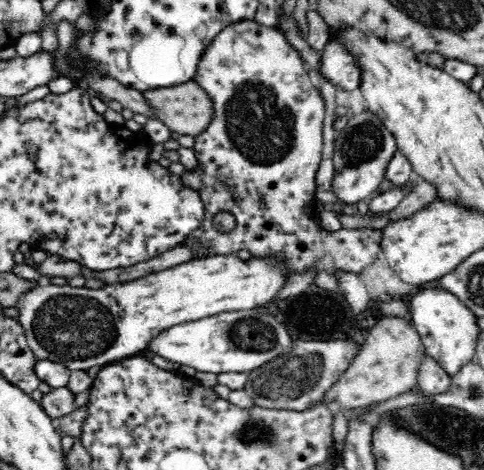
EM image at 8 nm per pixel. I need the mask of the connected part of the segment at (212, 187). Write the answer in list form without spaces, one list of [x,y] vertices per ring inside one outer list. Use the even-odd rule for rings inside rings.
[[[242,20],[238,23],[230,23],[226,29],[222,29],[212,39],[212,43],[206,47],[204,53],[202,53],[202,59],[198,63],[198,69],[196,69],[196,75],[192,79],[198,84],[206,95],[212,98],[212,104],[214,104],[215,115],[213,122],[208,125],[207,129],[204,129],[200,135],[194,136],[195,144],[192,147],[196,159],[200,161],[200,167],[204,169],[202,171],[201,178],[204,183],[204,187],[198,191],[202,202],[204,202],[204,219],[202,219],[202,225],[196,231],[193,231],[188,235],[187,239],[184,239],[182,244],[190,244],[196,248],[196,253],[192,258],[203,258],[204,256],[213,255],[236,255],[240,249],[247,249],[252,256],[258,256],[258,258],[264,256],[276,256],[280,260],[286,262],[286,270],[290,272],[290,275],[295,274],[296,271],[304,271],[306,268],[313,267],[315,269],[315,280],[313,284],[326,290],[340,292],[338,287],[337,273],[338,272],[350,272],[361,273],[364,267],[372,265],[376,255],[381,252],[380,241],[382,239],[382,230],[364,229],[357,230],[337,230],[335,232],[327,231],[319,226],[319,216],[310,215],[311,203],[316,201],[316,172],[318,171],[319,163],[321,162],[322,155],[322,126],[324,123],[324,117],[326,117],[324,108],[324,99],[320,90],[314,86],[313,79],[310,77],[309,71],[304,69],[304,60],[300,55],[300,52],[289,43],[285,38],[285,34],[278,30],[276,27],[267,27],[256,22],[256,20]],[[220,211],[229,211],[236,218],[236,227],[227,232],[220,232],[214,228],[211,217],[214,213],[220,213]]]

